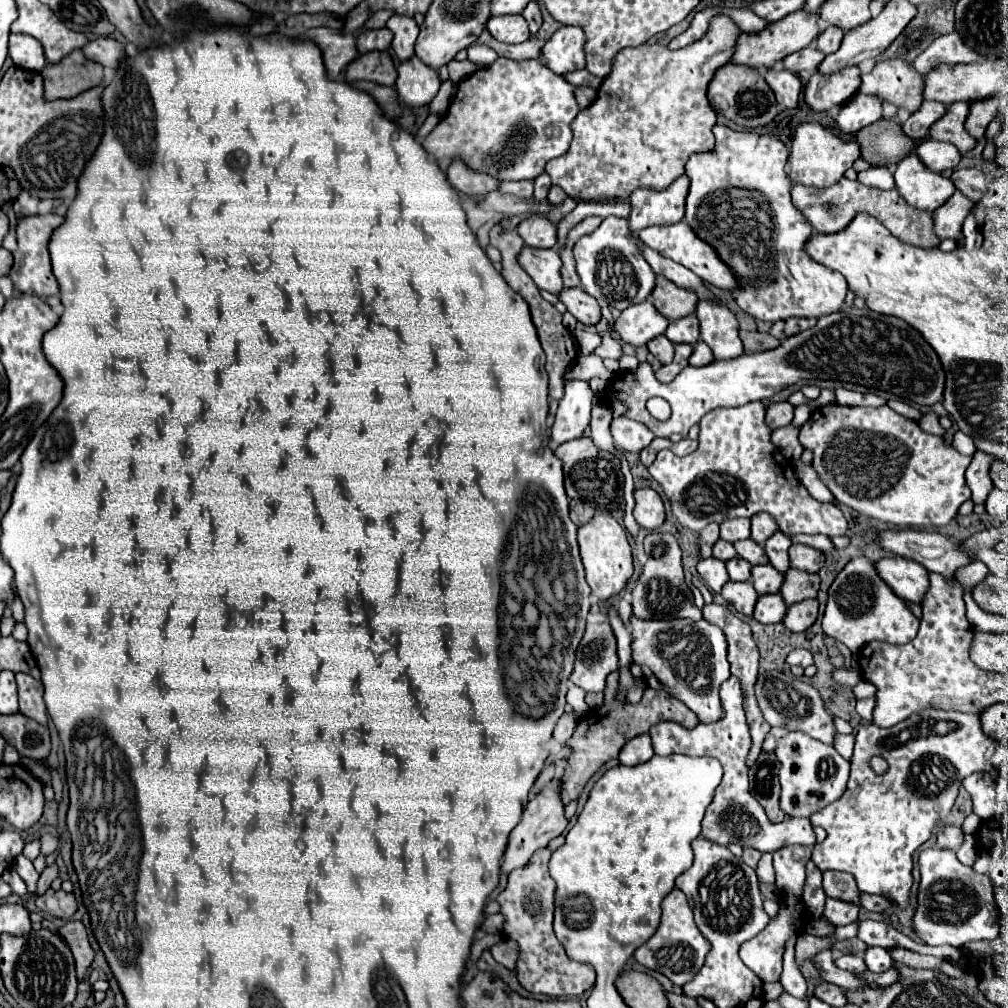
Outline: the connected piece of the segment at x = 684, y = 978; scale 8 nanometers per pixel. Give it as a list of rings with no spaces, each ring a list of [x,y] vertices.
[[[676,887],[662,901],[662,921],[660,921],[658,931],[650,937],[650,941],[646,941],[642,947],[636,949],[634,959],[648,969],[660,971],[674,985],[682,987],[684,983],[688,983],[700,971],[700,967],[704,965],[704,957],[706,957],[708,949],[710,949],[708,939],[700,933],[700,929],[694,921],[694,913],[688,905],[688,899]]]

